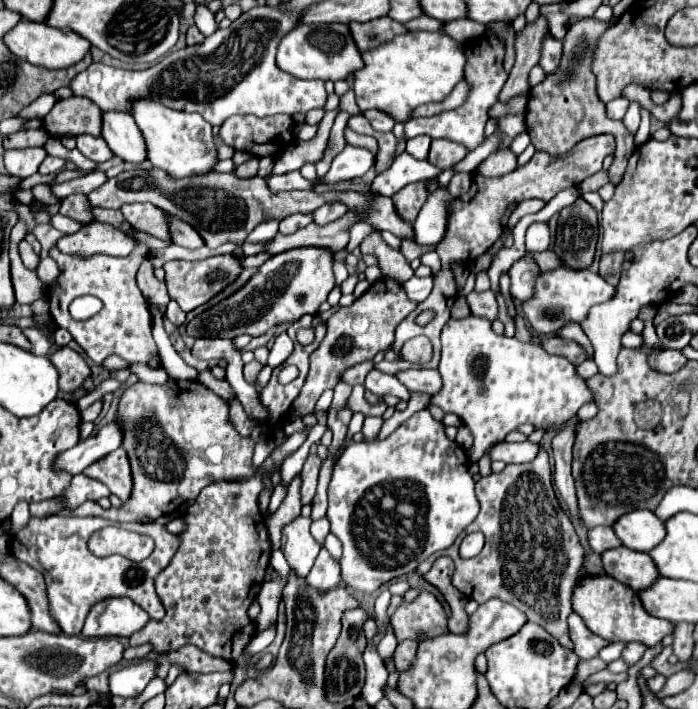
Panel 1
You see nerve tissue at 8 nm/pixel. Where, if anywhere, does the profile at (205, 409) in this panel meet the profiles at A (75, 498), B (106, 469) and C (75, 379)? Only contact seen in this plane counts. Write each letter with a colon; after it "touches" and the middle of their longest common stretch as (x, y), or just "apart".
A: touches (81, 503)
B: touches (131, 471)
C: apart

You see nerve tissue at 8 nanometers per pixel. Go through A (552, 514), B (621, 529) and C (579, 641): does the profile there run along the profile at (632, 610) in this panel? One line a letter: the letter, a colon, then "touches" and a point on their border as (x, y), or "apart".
A: touches (572, 595)
B: apart
C: touches (589, 628)

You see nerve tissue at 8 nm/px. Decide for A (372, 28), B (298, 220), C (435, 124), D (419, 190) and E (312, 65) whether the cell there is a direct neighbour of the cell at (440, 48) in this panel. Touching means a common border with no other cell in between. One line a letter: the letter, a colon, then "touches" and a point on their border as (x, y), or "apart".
A: touches (385, 43)
B: apart
C: touches (465, 61)
D: apart
E: touches (362, 64)

